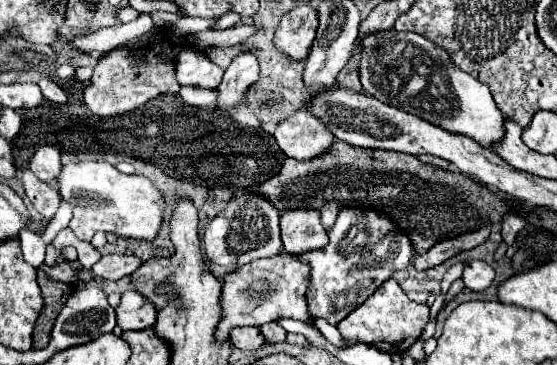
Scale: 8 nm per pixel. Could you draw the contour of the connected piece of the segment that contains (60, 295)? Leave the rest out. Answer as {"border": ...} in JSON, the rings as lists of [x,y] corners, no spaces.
{"border":[[[38,272],[38,284],[44,296],[44,308],[34,326],[34,348],[44,348],[50,340],[48,336],[52,330],[52,324],[68,300],[70,286],[64,282],[50,282],[44,272]]]}

